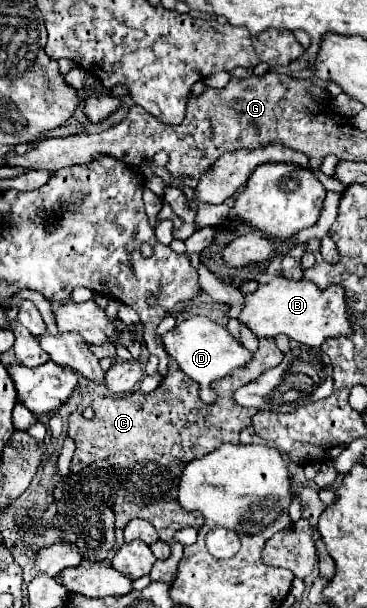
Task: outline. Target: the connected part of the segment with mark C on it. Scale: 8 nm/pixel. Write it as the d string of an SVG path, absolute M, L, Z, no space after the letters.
M261 340L259 350L253 354L253 360L247 366L211 384L219 396L215 404L203 404L199 398L197 382L185 378L185 374L177 370L177 362L169 360L167 376L153 392L133 392L123 398L97 398L91 404L95 410L93 420L85 420L81 412L73 412L69 416L67 434L77 444L75 456L71 460L71 472L81 472L91 464L103 464L105 468L113 470L119 482L117 500L113 504L115 526L125 528L133 518L143 518L153 522L159 540L169 544L171 554L166 560L155 562L149 574L152 581L172 584L183 556L183 546L173 542L173 534L187 526L195 530L203 526L203 516L199 512L187 512L175 500L181 470L193 458L201 458L225 442L237 444L239 428L247 428L259 410L239 406L233 400L235 390L261 376L261 372L281 364L281 360L283 352L277 348L275 340Z

